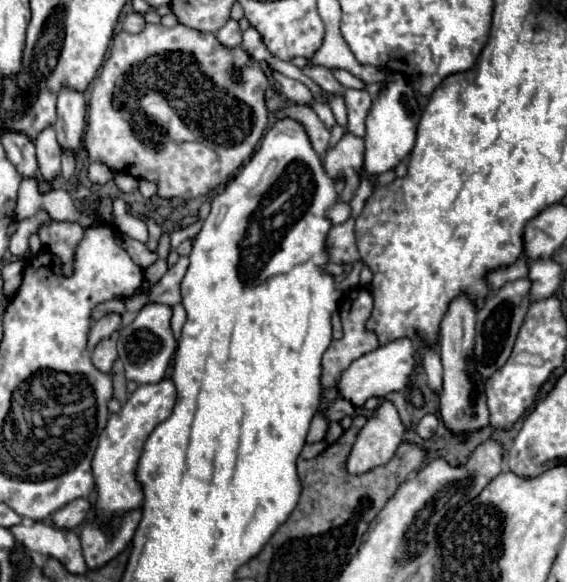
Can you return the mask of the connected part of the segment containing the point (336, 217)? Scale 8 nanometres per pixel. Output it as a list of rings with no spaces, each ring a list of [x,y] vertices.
[[[337,202],[327,210],[327,218],[331,220],[331,224],[341,224],[349,218],[351,214],[351,206],[347,202]]]

